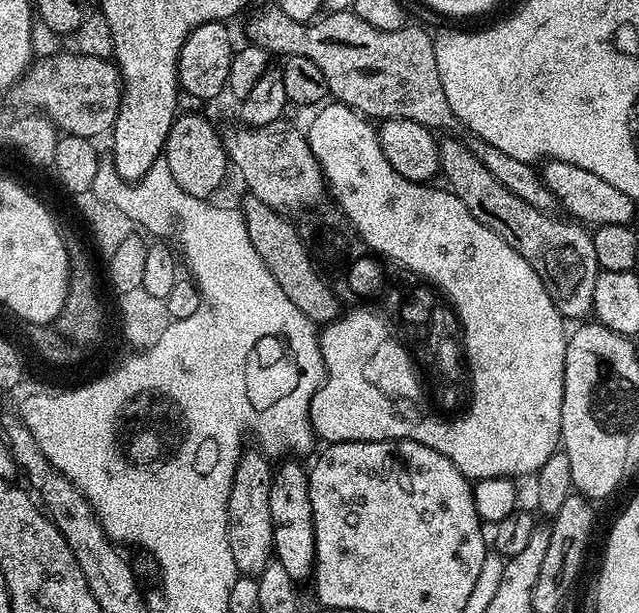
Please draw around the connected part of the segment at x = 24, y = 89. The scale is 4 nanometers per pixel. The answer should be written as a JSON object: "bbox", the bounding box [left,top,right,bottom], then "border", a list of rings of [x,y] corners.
{"bbox":[16,54,123,140],"border":[[[72,54],[38,58],[16,83],[17,99],[29,106],[26,108],[48,115],[58,132],[91,140],[96,140],[97,135],[108,136],[121,108],[123,88],[117,64],[99,57]]]}

